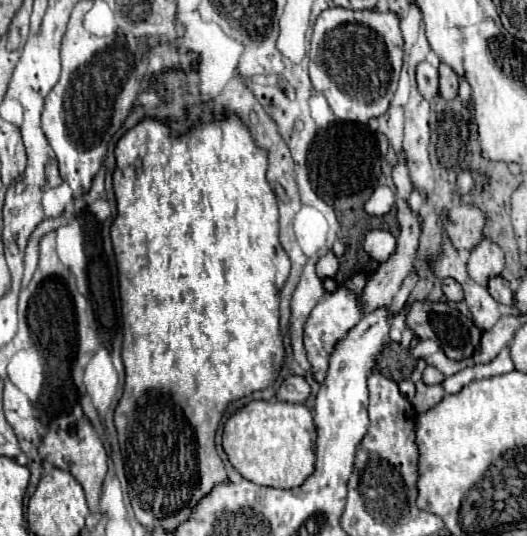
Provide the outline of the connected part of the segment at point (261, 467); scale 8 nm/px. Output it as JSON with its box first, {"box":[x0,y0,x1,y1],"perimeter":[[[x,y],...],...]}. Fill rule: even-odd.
{"box":[222,400,316,488],"perimeter":[[[254,400],[236,412],[224,426],[222,448],[232,466],[250,482],[270,488],[298,488],[312,474],[316,464],[314,454],[316,426],[312,412],[304,404]]]}

